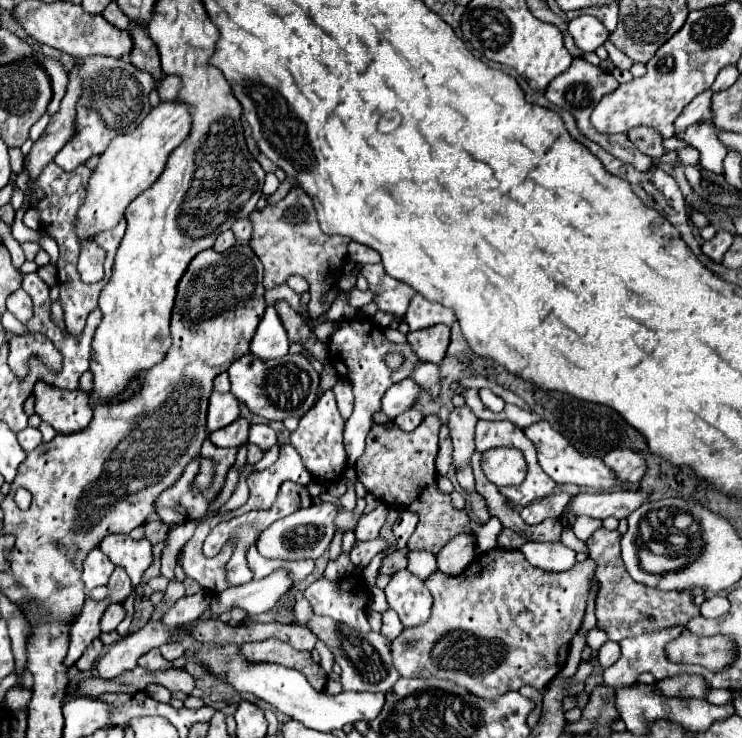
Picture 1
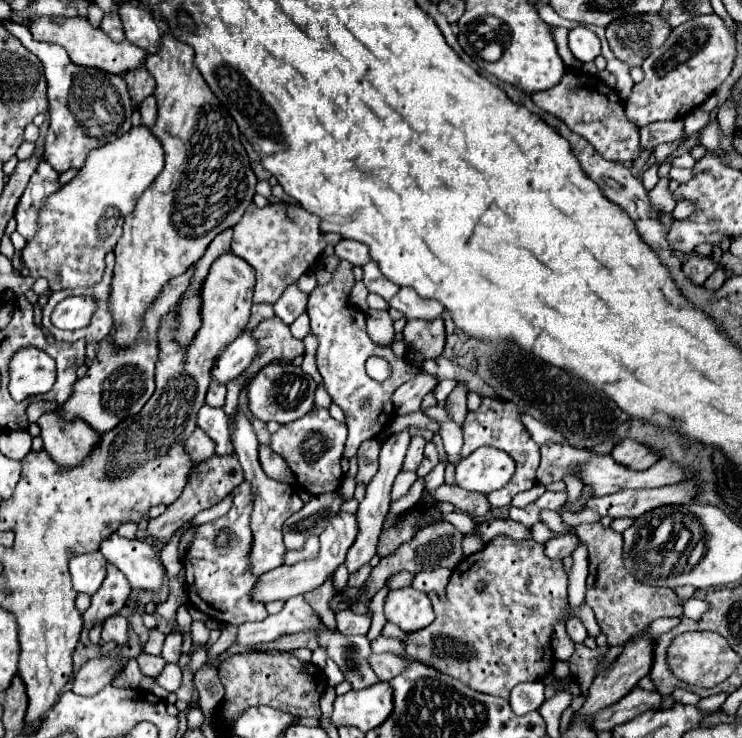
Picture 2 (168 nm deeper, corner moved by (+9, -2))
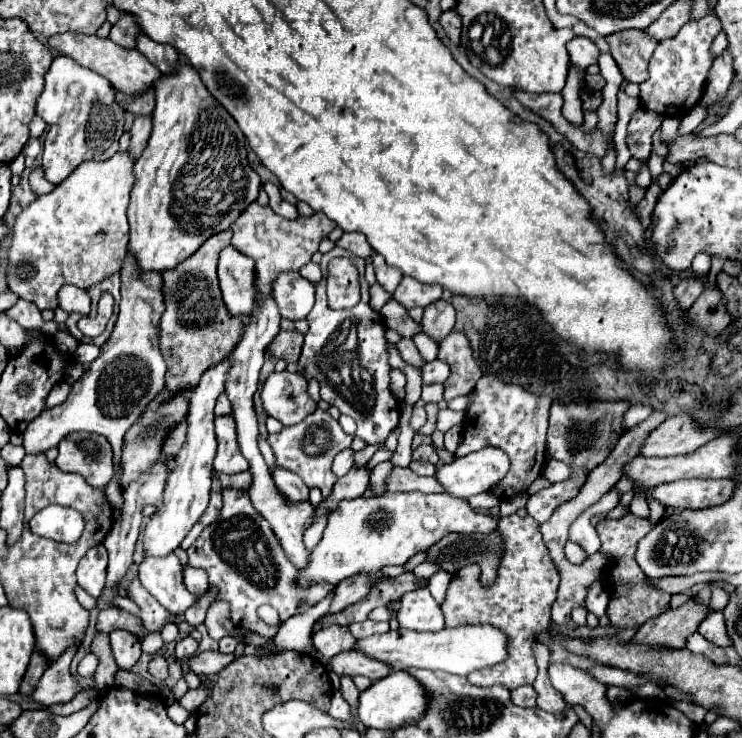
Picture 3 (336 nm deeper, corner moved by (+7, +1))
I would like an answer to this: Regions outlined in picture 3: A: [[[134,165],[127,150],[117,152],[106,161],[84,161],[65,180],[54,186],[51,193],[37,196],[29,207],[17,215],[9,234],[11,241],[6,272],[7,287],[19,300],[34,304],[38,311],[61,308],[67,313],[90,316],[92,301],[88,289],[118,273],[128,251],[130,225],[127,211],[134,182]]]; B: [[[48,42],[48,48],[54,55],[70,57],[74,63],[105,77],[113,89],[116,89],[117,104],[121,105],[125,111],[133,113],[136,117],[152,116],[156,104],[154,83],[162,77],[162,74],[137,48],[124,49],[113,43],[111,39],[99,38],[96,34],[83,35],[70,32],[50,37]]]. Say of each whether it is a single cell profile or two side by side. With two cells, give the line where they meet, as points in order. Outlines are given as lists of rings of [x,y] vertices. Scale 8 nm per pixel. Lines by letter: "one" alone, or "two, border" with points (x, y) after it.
A: two, border (87, 290), (72, 284), (65, 284), (57, 294), (59, 307)
B: two, border (153, 88), (150, 87), (140, 95), (116, 92)

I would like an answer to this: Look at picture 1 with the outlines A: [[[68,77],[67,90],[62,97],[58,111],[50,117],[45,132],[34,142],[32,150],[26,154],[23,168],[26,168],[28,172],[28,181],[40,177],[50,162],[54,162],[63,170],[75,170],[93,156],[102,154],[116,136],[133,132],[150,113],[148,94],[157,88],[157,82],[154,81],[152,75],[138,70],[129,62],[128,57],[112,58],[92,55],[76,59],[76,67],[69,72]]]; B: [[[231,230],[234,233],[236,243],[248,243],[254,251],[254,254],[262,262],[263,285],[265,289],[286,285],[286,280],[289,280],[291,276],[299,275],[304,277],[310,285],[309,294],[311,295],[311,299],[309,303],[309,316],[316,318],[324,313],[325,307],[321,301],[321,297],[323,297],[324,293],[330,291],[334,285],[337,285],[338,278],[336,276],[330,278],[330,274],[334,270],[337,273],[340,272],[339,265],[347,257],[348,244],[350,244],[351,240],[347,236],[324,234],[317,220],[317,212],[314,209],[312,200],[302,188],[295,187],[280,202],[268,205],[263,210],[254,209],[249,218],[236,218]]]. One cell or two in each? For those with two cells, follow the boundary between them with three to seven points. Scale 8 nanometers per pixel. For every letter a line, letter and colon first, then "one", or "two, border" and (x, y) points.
A: two, border (75, 67), (81, 79), (81, 86), (75, 104), (74, 129), (53, 157), (53, 161)
B: two, border (249, 218), (251, 235), (248, 242)

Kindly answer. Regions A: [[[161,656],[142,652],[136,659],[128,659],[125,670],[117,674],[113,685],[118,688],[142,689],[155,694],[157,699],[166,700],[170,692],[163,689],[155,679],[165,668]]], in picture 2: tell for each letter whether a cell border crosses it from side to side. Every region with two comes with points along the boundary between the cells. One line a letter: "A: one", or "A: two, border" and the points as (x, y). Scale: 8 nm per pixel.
A: two, border (136, 659), (138, 668), (145, 675), (154, 677)

